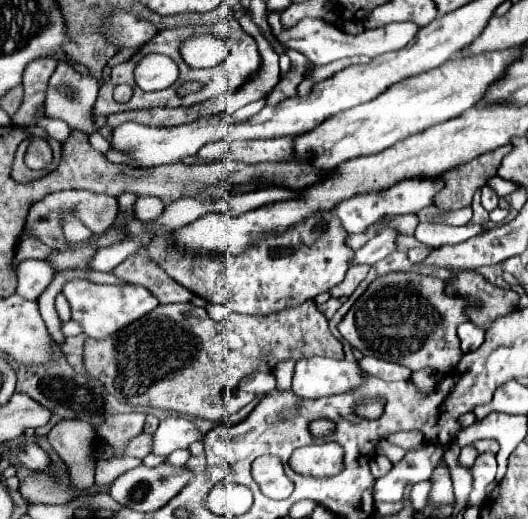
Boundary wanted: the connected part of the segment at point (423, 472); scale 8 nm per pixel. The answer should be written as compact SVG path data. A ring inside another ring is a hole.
M431 444L408 452L400 462L393 465L387 476L375 482L375 502L399 502L402 500L405 485L429 479L442 459L443 450Z

